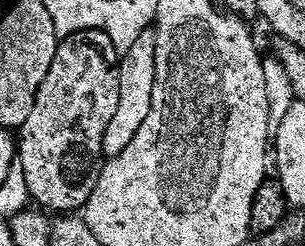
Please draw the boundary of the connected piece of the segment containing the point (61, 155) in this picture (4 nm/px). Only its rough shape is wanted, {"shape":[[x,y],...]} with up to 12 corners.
{"shape":[[92,32],[57,45],[18,130],[29,196],[83,211],[120,72]]}

